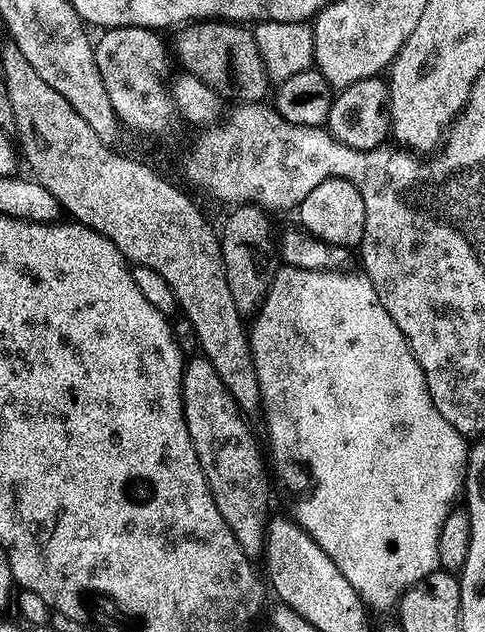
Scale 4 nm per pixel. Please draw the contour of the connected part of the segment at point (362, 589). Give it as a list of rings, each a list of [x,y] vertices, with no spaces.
[[[283,265],[279,269],[278,274],[272,280],[270,291],[263,298],[261,306],[257,307],[256,313],[253,315],[254,326],[249,327],[250,347],[252,348],[252,356],[256,364],[256,376],[260,380],[260,392],[262,393],[262,408],[264,411],[264,419],[266,418],[266,430],[270,433],[270,446],[274,449],[274,462],[278,465],[278,472],[286,481],[286,486],[292,493],[298,497],[298,503],[292,511],[293,517],[298,525],[302,526],[312,536],[312,540],[316,540],[316,544],[320,544],[320,548],[324,548],[324,552],[328,552],[328,556],[336,564],[336,568],[340,568],[340,572],[344,572],[344,580],[348,580],[348,584],[352,584],[352,588],[356,588],[356,592],[364,603],[369,607],[376,606],[380,610],[397,607],[398,599],[402,597],[407,586],[416,584],[424,576],[428,576],[433,570],[439,569],[438,564],[438,545],[440,544],[440,528],[444,524],[444,520],[450,515],[454,502],[459,501],[460,495],[464,490],[466,481],[466,455],[468,453],[467,439],[457,430],[452,428],[452,424],[448,424],[448,420],[444,420],[444,416],[440,416],[440,412],[432,404],[432,396],[428,392],[428,384],[424,372],[420,368],[420,364],[416,360],[416,356],[412,352],[412,348],[408,344],[408,340],[404,336],[404,332],[400,332],[400,328],[396,328],[396,320],[392,320],[392,316],[388,316],[388,312],[384,308],[384,304],[380,304],[380,296],[376,296],[376,288],[370,283],[363,273],[358,272],[328,272],[327,270],[301,270],[295,266]]]

